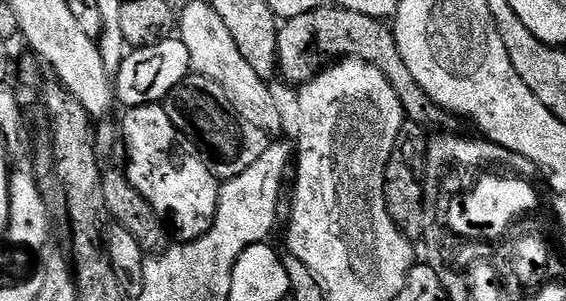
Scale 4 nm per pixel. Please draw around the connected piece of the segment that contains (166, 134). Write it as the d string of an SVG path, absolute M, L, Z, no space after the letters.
M163 104L139 105L125 112L124 129L122 125L122 149L128 152L126 172L130 183L134 183L134 191L154 207L157 215L164 220L164 224L174 234L177 242L197 241L206 231L212 229L212 224L218 211L221 182L208 169L208 164L202 160L196 148L187 141L170 123L170 115L166 115Z

